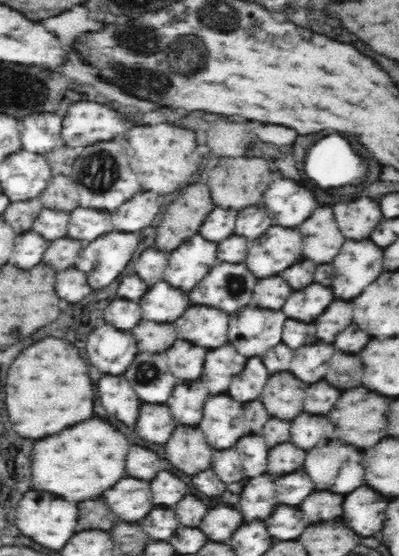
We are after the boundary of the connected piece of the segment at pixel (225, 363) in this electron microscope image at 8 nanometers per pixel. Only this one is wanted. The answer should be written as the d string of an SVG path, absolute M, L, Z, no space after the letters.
M231 344L211 350L205 360L205 376L201 382L207 386L207 390L213 390L213 394L217 394L219 390L229 388L231 378L243 370L245 362L247 358L241 356Z

